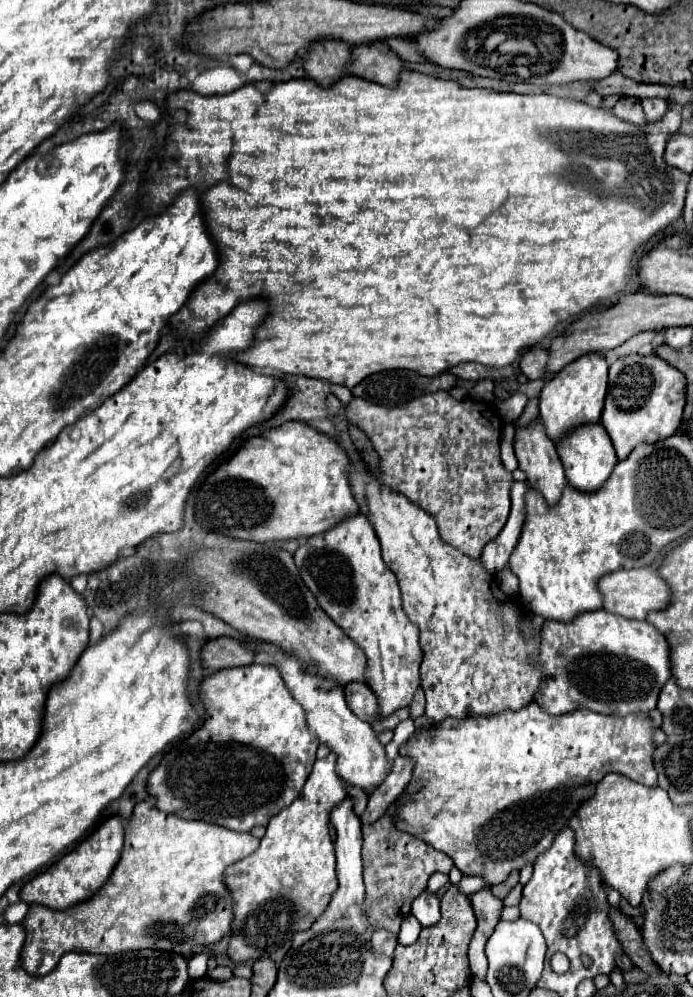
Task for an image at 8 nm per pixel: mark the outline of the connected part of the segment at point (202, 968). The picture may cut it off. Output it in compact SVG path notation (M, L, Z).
M202 946L202 952L190 958L190 978L202 978L206 974L206 962L208 962L208 946Z

